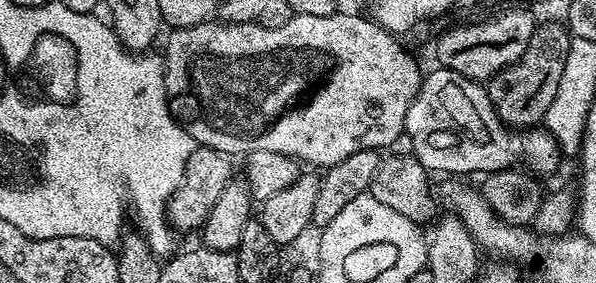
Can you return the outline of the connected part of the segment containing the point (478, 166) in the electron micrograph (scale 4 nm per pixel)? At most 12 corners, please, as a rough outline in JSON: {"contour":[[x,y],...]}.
{"contour":[[434,69],[406,118],[427,172],[550,175],[545,129],[486,128],[467,80]]}

